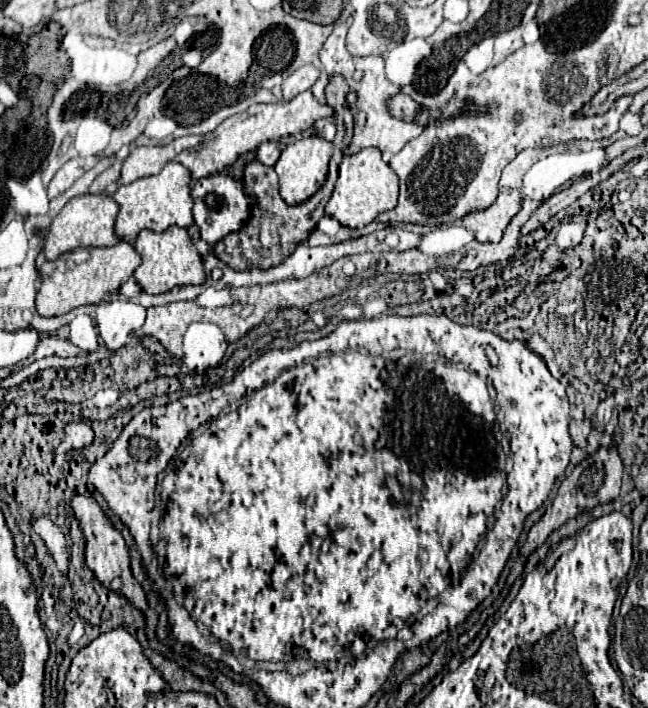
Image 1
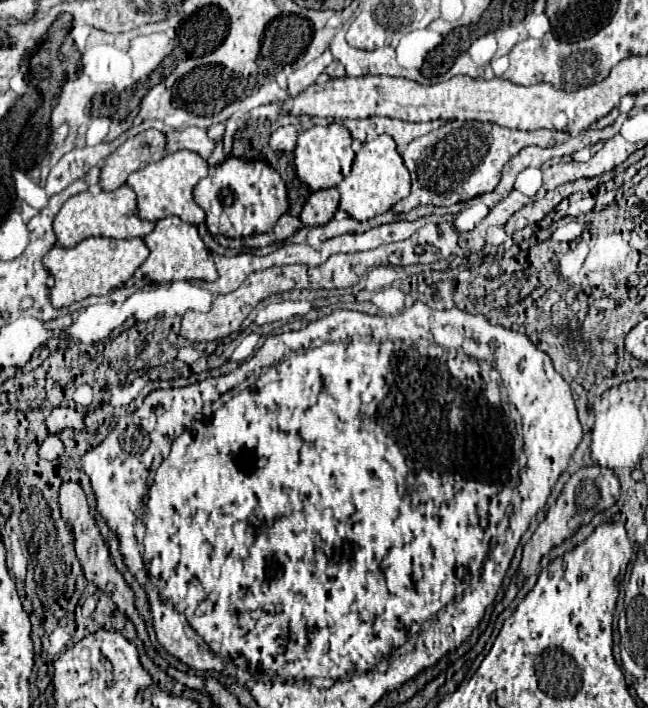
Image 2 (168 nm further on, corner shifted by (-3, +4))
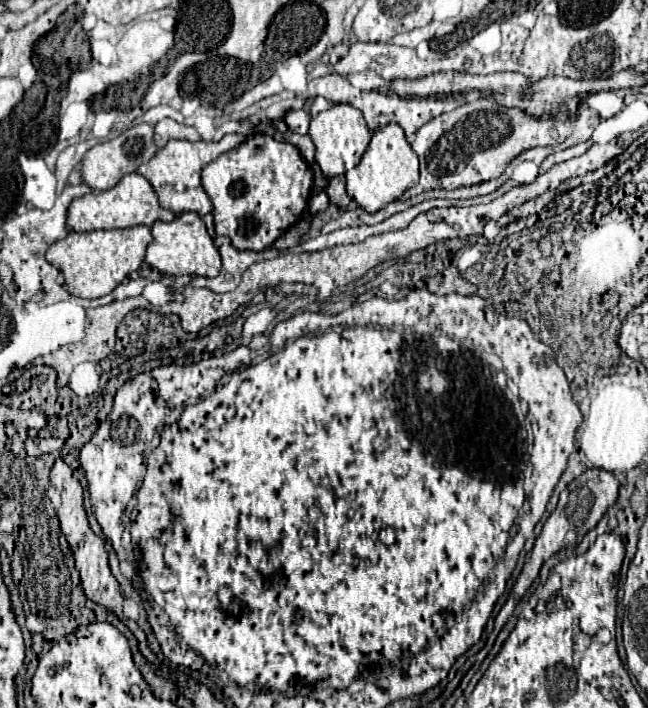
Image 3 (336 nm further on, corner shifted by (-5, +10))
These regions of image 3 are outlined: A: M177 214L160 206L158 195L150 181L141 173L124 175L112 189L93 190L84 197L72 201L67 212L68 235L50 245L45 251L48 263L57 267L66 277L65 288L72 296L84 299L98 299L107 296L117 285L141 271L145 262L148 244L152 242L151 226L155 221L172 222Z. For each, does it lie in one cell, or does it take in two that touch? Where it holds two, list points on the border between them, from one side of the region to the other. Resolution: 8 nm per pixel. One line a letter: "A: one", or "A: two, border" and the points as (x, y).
A: two, border (150, 227), (146, 224), (135, 224), (124, 228), (84, 231), (69, 230)

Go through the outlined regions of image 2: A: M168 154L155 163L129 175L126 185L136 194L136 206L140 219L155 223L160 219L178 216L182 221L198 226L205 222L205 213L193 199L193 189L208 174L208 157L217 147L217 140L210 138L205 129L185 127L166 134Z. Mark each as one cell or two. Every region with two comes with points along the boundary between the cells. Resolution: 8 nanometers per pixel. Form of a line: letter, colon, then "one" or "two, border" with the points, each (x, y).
A: two, border (168, 153), (176, 152), (180, 149), (189, 149), (206, 160)

